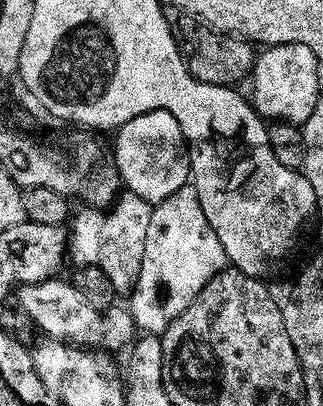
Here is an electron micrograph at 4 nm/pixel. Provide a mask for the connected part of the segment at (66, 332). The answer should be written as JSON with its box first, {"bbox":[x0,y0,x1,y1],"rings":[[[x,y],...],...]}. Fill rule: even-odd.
{"bbox":[16,277,102,349],"rings":[[[51,277],[42,283],[27,283],[19,286],[16,299],[18,295],[23,309],[34,318],[35,323],[51,340],[77,345],[83,349],[101,344],[102,315],[95,307],[88,305],[88,297],[84,297],[84,293],[80,293],[80,289],[76,289],[69,278],[62,278]]]}

